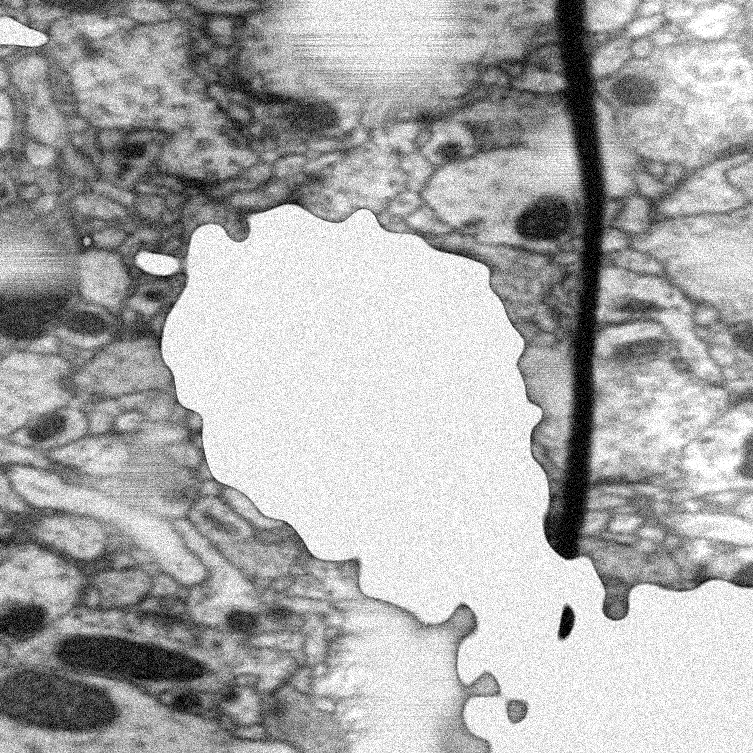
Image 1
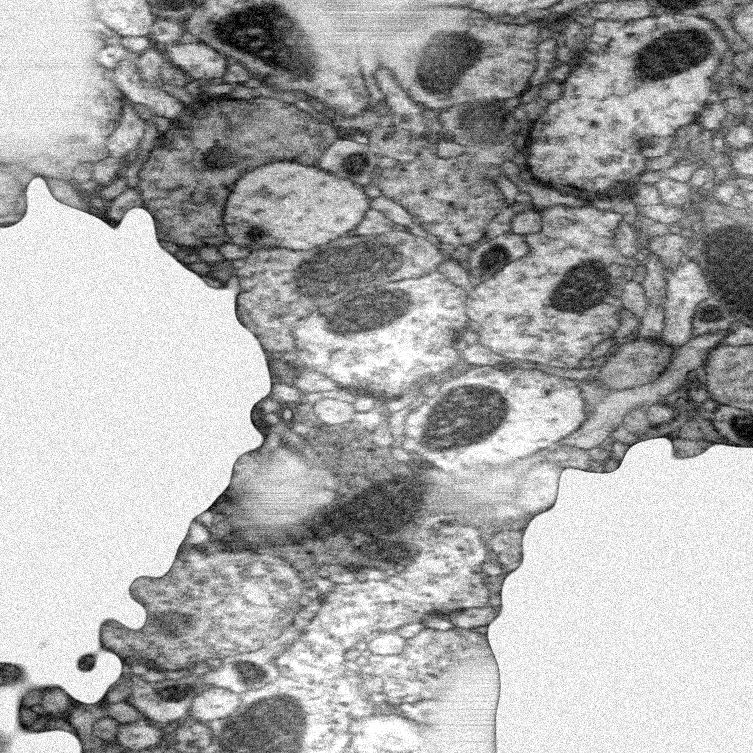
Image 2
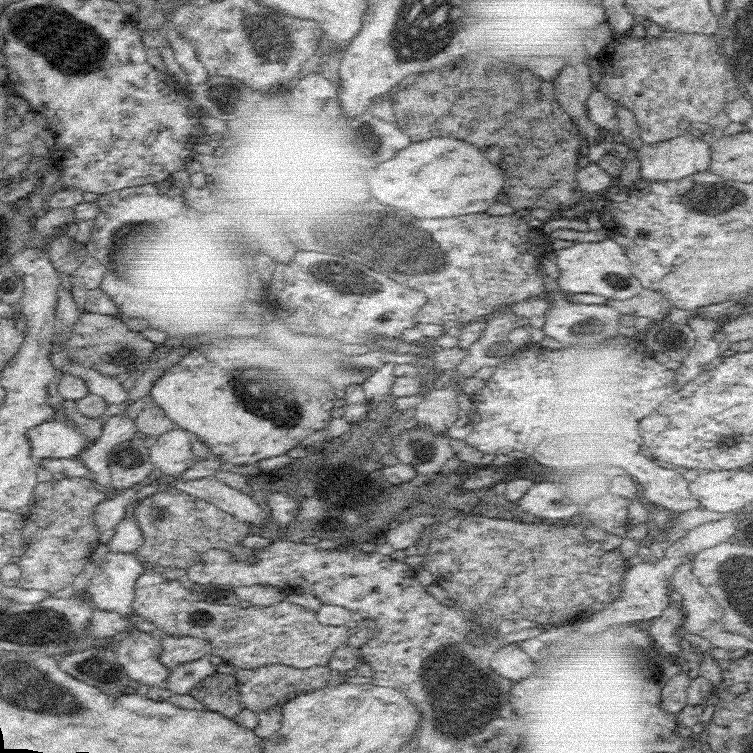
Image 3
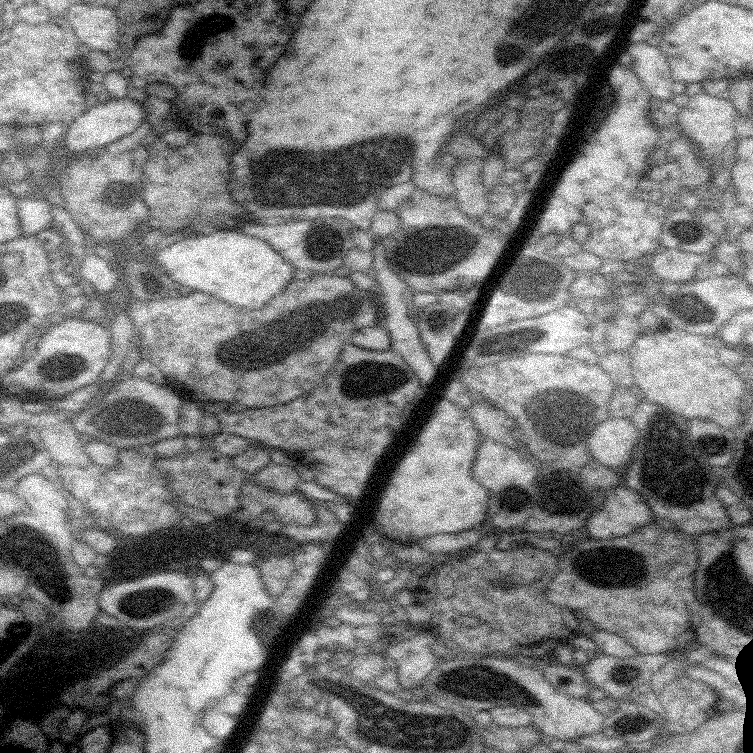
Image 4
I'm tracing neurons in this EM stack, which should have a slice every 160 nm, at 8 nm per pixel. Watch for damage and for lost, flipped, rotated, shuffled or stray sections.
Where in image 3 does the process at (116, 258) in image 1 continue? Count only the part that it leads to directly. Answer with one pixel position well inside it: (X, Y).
(0, 474)

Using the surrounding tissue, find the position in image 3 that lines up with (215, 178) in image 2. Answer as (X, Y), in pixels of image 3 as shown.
(506, 147)

